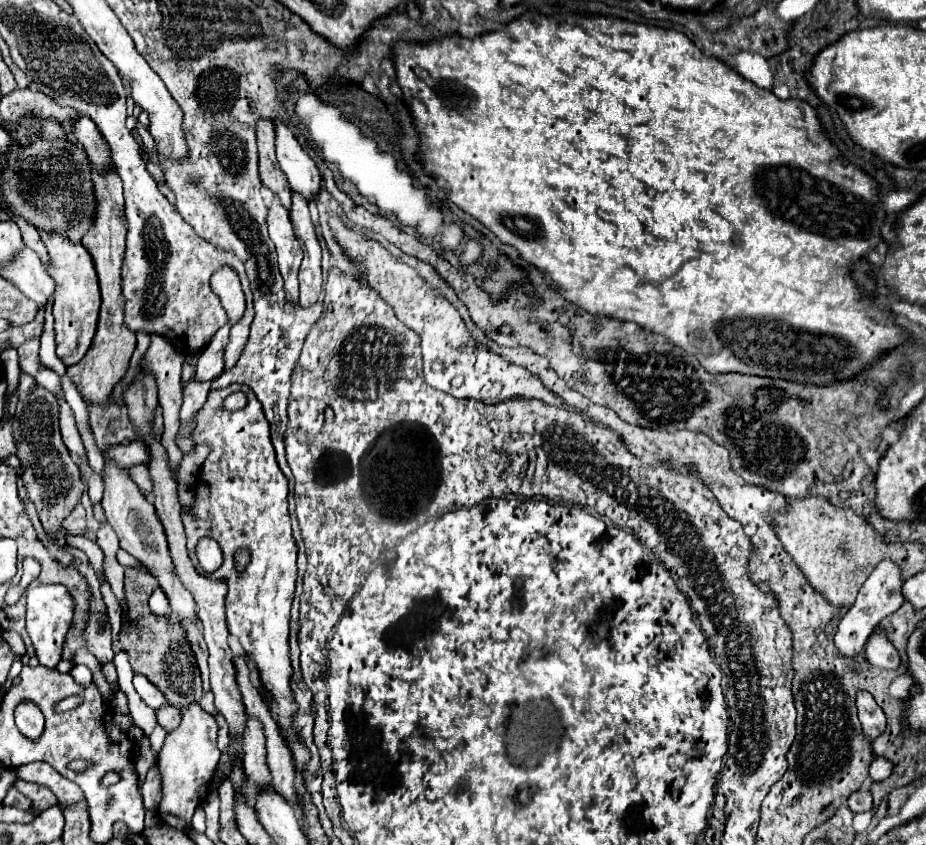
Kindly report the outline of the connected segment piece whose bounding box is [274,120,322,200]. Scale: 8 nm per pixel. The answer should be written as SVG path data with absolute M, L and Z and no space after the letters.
M276 124L276 156L282 172L288 178L292 192L304 196L304 200L316 200L320 196L320 172L314 160L302 150L294 134L282 124Z

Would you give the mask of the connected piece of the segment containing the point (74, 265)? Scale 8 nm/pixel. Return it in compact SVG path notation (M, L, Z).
M40 232L42 242L48 248L52 268L48 270L50 276L56 280L56 302L54 302L54 330L56 330L56 354L58 358L70 366L84 358L88 348L92 346L96 328L98 328L98 312L100 312L100 290L96 280L94 264L84 250L82 244L72 246L66 236L60 234L44 234Z

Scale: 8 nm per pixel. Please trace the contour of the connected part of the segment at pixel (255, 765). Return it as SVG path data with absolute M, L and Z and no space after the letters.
M248 718L250 724L246 724L246 734L244 734L244 764L248 772L248 780L254 784L266 788L272 786L272 774L266 764L266 738L264 738L264 728L256 718Z

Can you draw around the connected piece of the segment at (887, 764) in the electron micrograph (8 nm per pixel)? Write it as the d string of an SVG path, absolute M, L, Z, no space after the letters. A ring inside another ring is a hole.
M876 756L870 764L870 778L872 780L884 780L892 774L892 762L884 760L882 756Z

